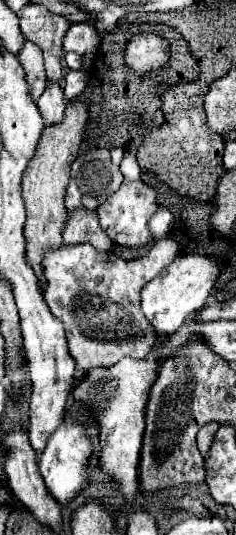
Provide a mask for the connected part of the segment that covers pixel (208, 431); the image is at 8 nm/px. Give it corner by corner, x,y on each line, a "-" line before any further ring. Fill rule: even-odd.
208,422
208,424
198,432
198,448
200,448
200,454
202,454
204,458
208,456
208,450
210,450
210,446
212,446
212,442
214,442
214,436
216,436
218,428
220,428
218,422

